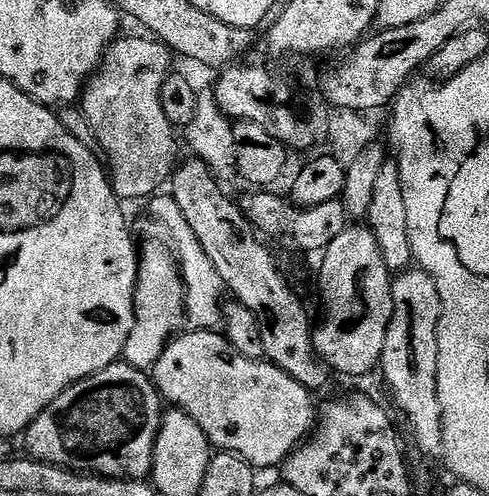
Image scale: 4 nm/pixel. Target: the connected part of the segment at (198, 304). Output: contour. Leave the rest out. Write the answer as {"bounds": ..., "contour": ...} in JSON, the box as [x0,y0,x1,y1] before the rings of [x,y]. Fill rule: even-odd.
{"bounds":[147,192,227,329],"contour":[[[161,192],[148,199],[147,206],[149,206],[149,214],[153,217],[154,224],[165,233],[166,240],[164,239],[164,241],[171,247],[172,253],[180,265],[181,279],[185,281],[184,321],[187,323],[188,329],[214,329],[222,321],[223,299],[226,297],[227,291],[219,272],[215,272],[215,264],[211,264],[211,256],[207,256],[207,252],[203,252],[203,244],[199,244],[195,232],[191,232],[191,224],[187,224],[183,212],[179,212],[179,204],[175,204],[175,200],[168,193]]]}

